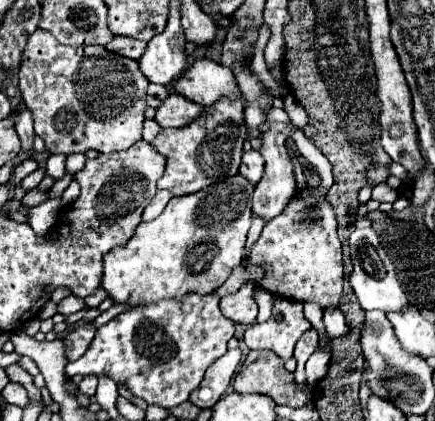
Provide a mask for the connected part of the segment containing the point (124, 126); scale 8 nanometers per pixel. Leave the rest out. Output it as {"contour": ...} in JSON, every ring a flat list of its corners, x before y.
{"contour":[[38,29,30,35,24,59,18,71,22,99,32,113,34,131,44,139,48,153,84,153,96,149,98,153,112,153,128,149,142,139,142,123,146,111,146,97,150,81,140,71,138,61,106,51,104,47,66,47,58,43,48,31]]}

